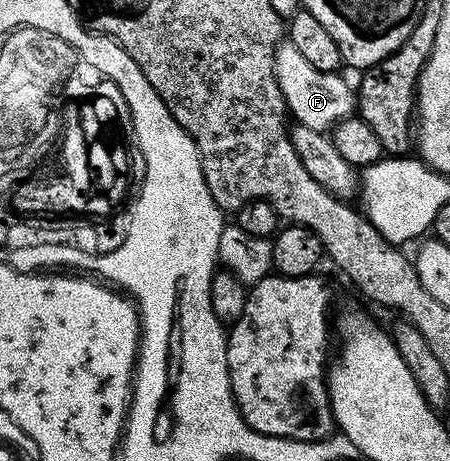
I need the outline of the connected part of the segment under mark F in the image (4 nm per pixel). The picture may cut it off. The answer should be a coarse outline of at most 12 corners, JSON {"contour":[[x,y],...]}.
{"contour":[[281,39],[274,60],[291,119],[327,133],[358,96]]}

